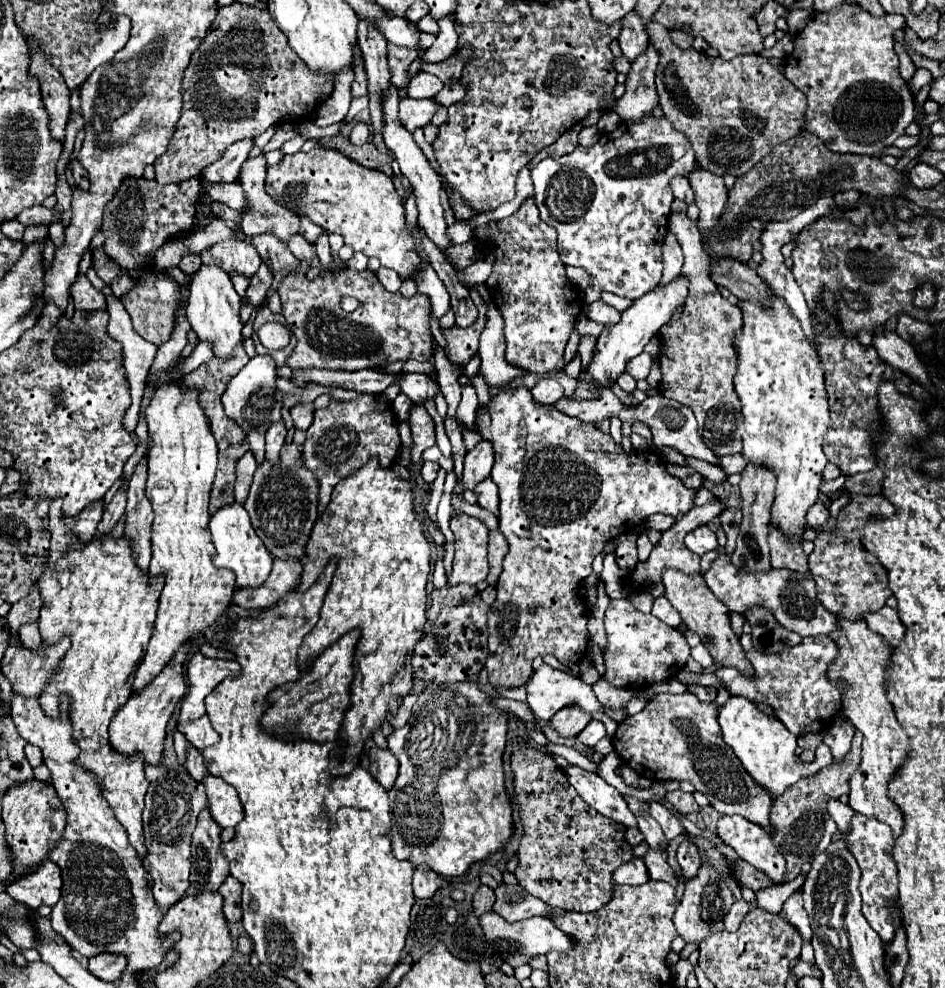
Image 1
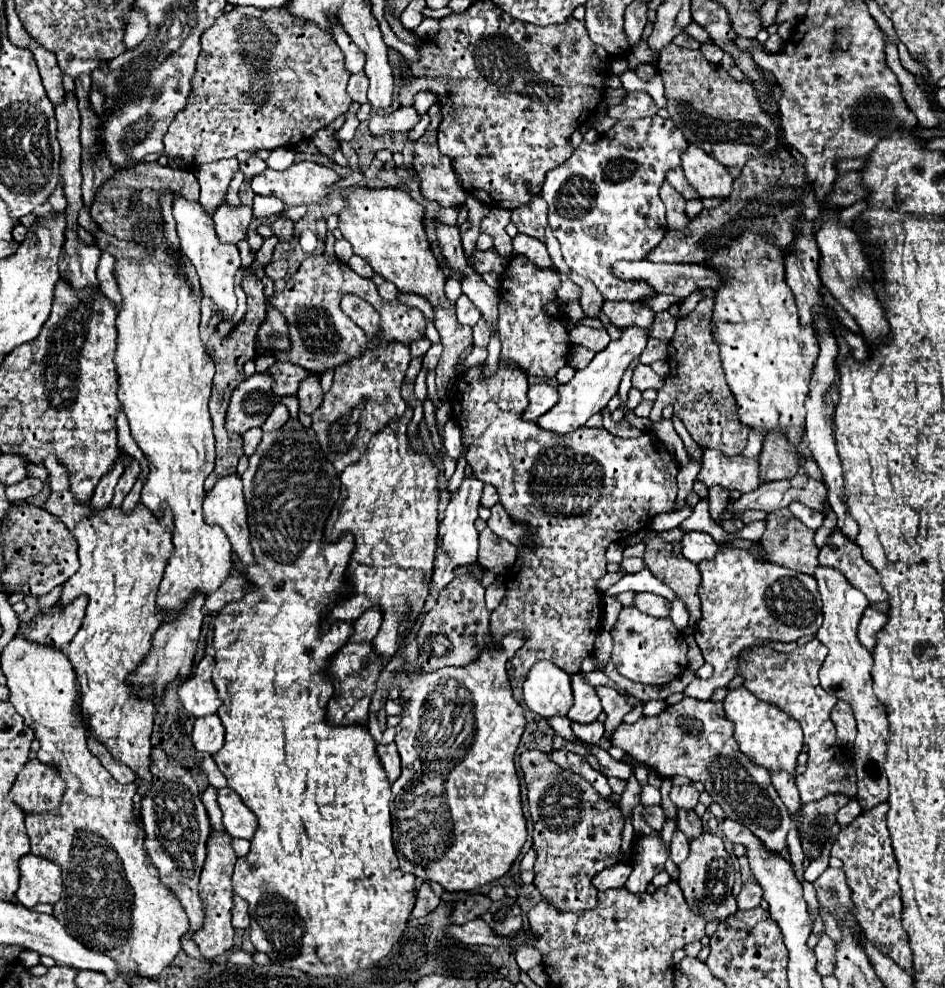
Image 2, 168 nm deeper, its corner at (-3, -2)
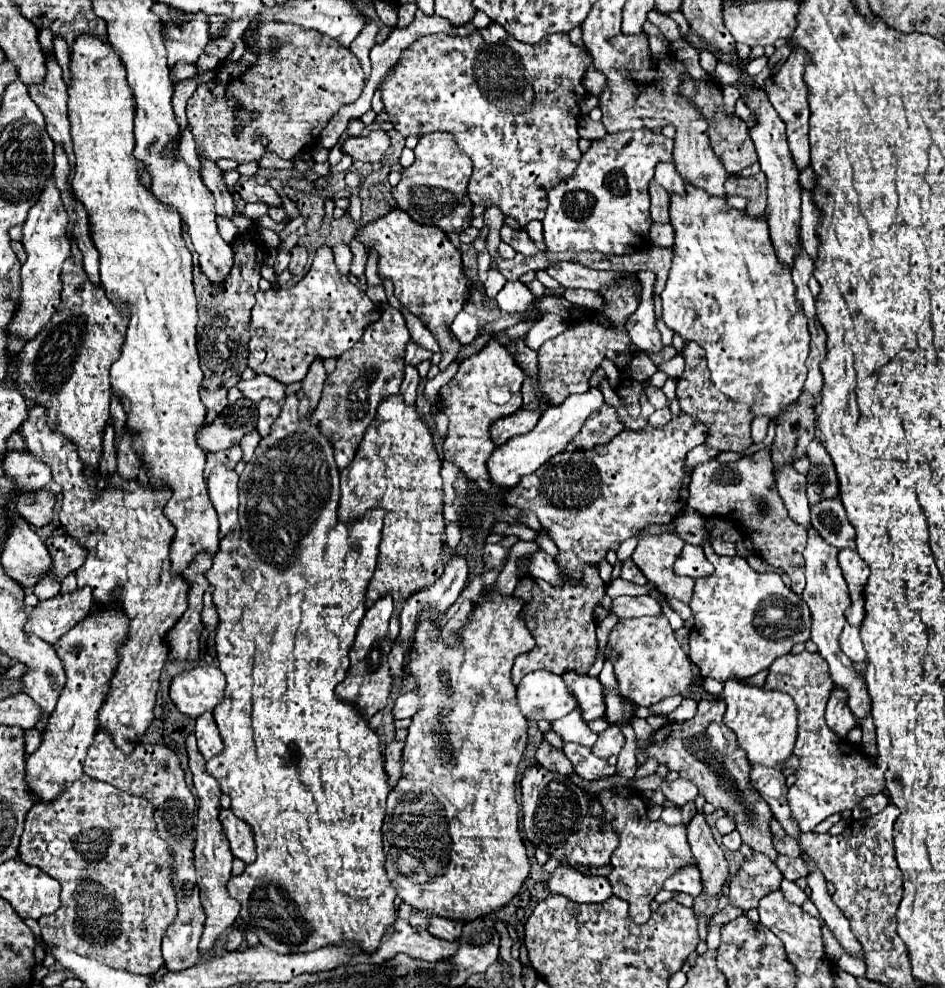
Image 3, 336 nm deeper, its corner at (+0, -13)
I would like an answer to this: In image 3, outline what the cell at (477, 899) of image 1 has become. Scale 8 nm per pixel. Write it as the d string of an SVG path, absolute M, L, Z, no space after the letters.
M432 916L428 932L432 936L436 936L436 938L454 942L454 940L460 938L462 926L464 926L464 922L454 922L454 920L446 920L446 918L440 918L440 916Z

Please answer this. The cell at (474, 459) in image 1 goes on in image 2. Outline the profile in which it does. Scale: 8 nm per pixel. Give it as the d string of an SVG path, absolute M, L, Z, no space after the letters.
M467 475L467 477L463 477L461 487L455 493L451 493L451 499L449 499L447 509L445 509L445 519L443 519L443 553L435 559L435 571L431 577L431 581L437 585L437 591L441 591L453 579L455 567L475 563L475 559L477 559L477 547L479 547L477 537L479 537L479 533L477 533L473 521L477 519L477 507L479 507L483 485L485 483L481 479Z

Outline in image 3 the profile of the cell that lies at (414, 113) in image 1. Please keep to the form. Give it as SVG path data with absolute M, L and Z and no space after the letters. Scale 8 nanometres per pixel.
M372 130L364 136L348 136L342 142L340 150L342 150L342 154L348 154L352 160L376 164L376 162L380 162L388 144L390 144L390 140L384 130Z

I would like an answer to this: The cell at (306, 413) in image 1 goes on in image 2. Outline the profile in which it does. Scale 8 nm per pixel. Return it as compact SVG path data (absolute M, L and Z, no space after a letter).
M313 375L309 379L305 379L301 385L299 385L299 409L305 411L307 415L313 415L313 411L321 405L323 401L323 391L321 391L321 385L319 385L319 379Z

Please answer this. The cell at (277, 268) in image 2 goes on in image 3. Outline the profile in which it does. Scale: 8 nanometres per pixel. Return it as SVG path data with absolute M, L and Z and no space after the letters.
M296 246L294 250L292 250L292 260L290 260L290 272L294 274L294 276L298 276L302 270L304 270L304 266L306 266L306 248L304 246Z

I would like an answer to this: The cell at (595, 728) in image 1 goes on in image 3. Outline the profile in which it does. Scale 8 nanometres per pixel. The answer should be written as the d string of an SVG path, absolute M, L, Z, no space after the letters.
M576 706L576 710L572 710L568 716L558 718L556 722L552 722L552 730L556 730L562 740L566 742L578 742L582 746L594 746L596 742L596 734L588 728L588 724L580 718L580 708Z

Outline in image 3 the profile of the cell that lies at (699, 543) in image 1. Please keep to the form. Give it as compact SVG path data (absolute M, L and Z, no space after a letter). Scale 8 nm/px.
M684 544L680 558L674 562L674 572L690 578L700 578L712 574L712 564L704 558L704 550L700 546Z

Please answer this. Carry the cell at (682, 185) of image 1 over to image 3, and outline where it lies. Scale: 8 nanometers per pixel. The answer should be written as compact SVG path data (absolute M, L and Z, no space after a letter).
M660 162L660 166L656 166L654 180L658 184L662 184L668 192L684 194L684 180L680 178L680 174L676 172L676 168L674 168L672 162Z

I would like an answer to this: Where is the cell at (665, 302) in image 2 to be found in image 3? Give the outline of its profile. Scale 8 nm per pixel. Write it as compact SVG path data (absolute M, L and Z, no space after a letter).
M686 184L684 194L670 194L670 224L674 228L676 238L674 238L674 246L672 246L672 266L670 266L668 282L666 282L664 292L660 294L662 308L664 308L662 320L684 342L698 342L704 348L710 378L720 392L724 392L732 400L748 402L754 416L776 418L784 408L788 408L792 402L796 402L796 398L802 394L802 386L804 386L804 378L806 378L806 364L804 362L806 362L806 356L810 352L810 334L808 334L808 320L804 316L804 310L798 308L798 302L796 302L796 288L792 286L790 272L784 270L784 264L778 262L778 258L776 258L776 250L770 242L766 220L762 216L748 216L746 210L732 208L726 202L726 196L712 196L706 190L700 190L698 186Z

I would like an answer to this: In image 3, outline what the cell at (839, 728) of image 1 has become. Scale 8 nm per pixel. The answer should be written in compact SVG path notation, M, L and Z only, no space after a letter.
M840 688L832 690L832 696L830 696L828 708L826 708L826 724L842 738L846 738L846 734L856 726L856 718L852 714L852 710L848 710L846 696L848 694L844 694L844 690L840 690Z

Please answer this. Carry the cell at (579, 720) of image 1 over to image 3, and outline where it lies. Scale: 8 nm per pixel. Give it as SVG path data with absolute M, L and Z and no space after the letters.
M568 672L562 678L564 678L566 686L578 698L578 706L580 706L582 718L586 722L604 716L604 692L602 692L598 678L582 676L582 674L576 674L576 672Z

